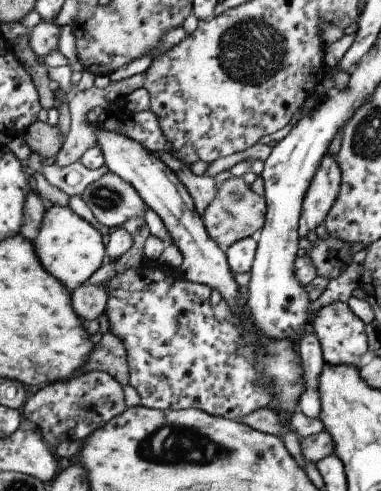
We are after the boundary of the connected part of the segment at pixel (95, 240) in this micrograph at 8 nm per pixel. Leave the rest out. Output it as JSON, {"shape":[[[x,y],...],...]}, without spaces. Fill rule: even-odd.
{"shape":[[[47,205],[40,229],[33,239],[33,246],[47,272],[67,287],[68,291],[72,291],[88,282],[102,265],[104,255],[107,255],[102,236],[101,229],[96,229],[69,205]]]}

